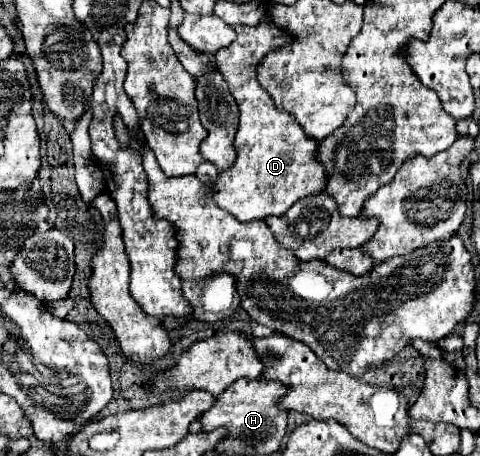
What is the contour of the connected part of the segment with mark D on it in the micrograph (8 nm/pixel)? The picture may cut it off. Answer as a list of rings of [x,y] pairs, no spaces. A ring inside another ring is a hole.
[[[263,20],[259,26],[237,26],[235,32],[235,42],[215,54],[215,64],[225,76],[239,108],[239,128],[233,140],[237,156],[229,168],[219,172],[211,190],[217,206],[229,210],[239,222],[251,222],[281,216],[297,200],[323,192],[323,178],[327,178],[327,174],[323,174],[323,166],[311,162],[311,150],[315,150],[317,142],[303,134],[291,114],[275,108],[275,102],[255,78],[257,62],[269,50],[287,44],[289,38],[269,20]]]

